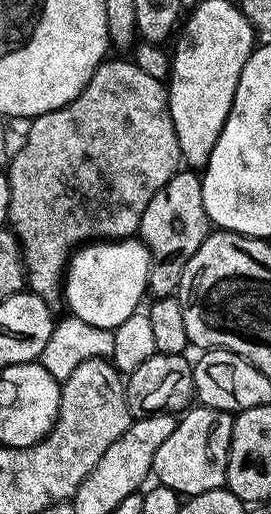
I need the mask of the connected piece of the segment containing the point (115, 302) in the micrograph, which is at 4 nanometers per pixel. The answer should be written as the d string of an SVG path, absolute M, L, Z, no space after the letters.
M133 237L131 239L102 239L99 241L89 241L76 248L68 256L68 264L62 278L62 299L66 304L68 302L67 310L74 317L78 317L82 321L86 321L86 325L98 325L98 329L106 329L107 331L114 331L116 327L122 325L124 321L132 314L139 312L142 305L140 302L146 299L146 292L148 289L148 270L152 264L152 256L148 254L148 247L145 243L140 242L139 238Z

